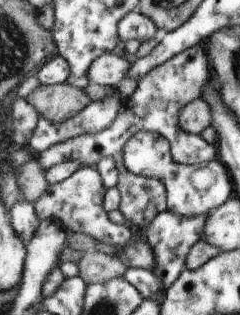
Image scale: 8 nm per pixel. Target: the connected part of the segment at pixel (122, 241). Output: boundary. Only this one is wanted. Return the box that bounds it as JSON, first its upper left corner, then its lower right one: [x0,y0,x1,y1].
[33,167,131,247]

